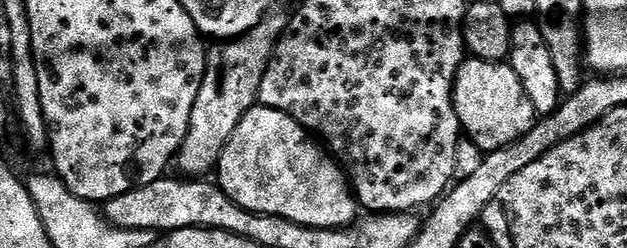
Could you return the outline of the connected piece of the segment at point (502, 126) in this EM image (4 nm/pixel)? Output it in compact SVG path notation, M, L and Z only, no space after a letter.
M465 58L454 78L453 106L461 123L461 131L481 152L494 152L503 146L511 146L531 130L538 119L537 111L531 106L531 98L527 98L527 90L523 90L523 82L519 82L519 74L515 74L512 64L487 62Z

